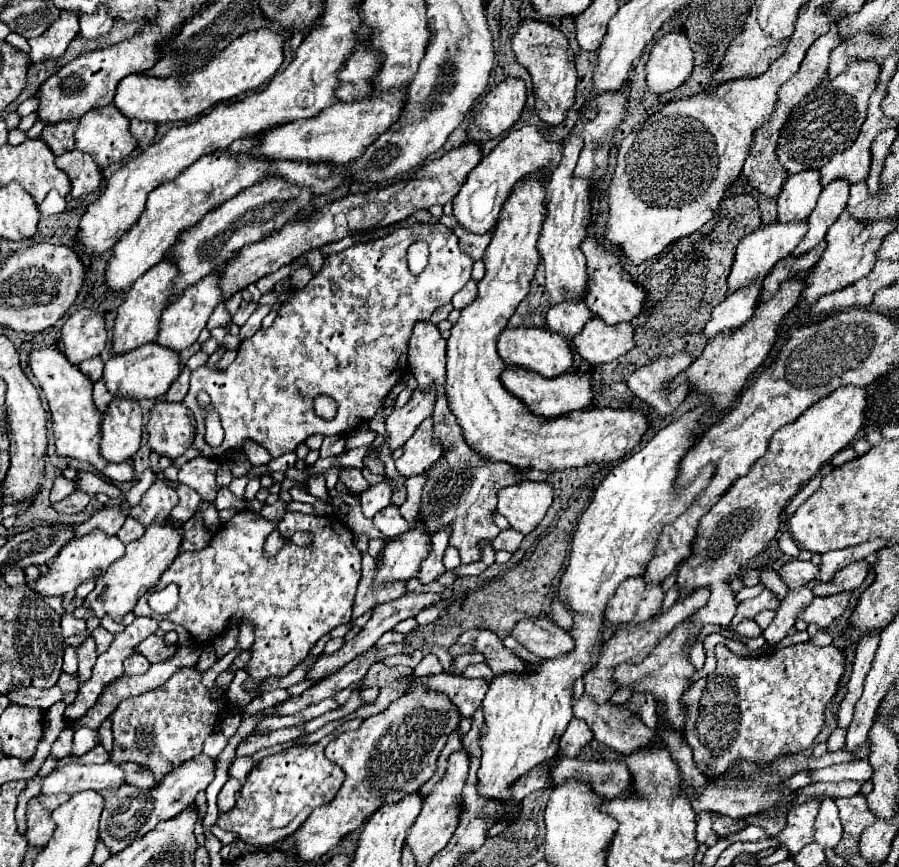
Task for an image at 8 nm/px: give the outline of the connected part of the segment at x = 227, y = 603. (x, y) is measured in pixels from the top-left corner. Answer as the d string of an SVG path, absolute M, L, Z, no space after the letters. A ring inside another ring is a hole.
M243 509L217 529L205 549L177 555L161 575L153 593L175 583L181 597L175 611L159 615L149 607L149 595L143 595L133 613L157 621L169 619L175 625L183 625L197 643L213 641L227 623L237 625L245 617L251 619L255 625L255 641L251 645L253 657L245 667L251 675L247 681L247 687L251 689L269 675L287 675L307 657L309 649L323 635L337 625L351 621L359 579L361 551L355 547L349 527L337 527L331 517L289 511L279 523L273 523L255 511ZM273 529L277 529L285 539L291 539L297 531L309 531L313 533L313 543L299 547L287 541L279 555L269 559L263 555L263 541ZM233 617L237 617L237 621L233 621Z

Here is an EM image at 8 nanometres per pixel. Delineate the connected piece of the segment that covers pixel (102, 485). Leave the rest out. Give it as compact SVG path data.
M79 471L77 473L77 481L75 481L77 489L95 495L95 493L107 493L111 499L115 499L115 485L103 477L97 477L95 473L89 471Z

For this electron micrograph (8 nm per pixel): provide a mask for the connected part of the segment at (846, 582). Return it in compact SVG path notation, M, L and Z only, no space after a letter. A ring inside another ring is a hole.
M867 561L851 563L845 569L841 569L839 573L835 573L835 577L831 581L819 579L813 587L813 593L817 597L823 597L823 595L835 595L835 593L841 593L841 591L853 591L863 583L863 579L867 575L867 567L869 567Z

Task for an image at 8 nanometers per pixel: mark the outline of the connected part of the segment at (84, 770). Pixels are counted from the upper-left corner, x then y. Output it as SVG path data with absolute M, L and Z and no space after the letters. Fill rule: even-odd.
M107 761L103 765L65 765L47 775L41 793L75 795L87 789L101 791L119 785L125 785L125 771L113 761Z

